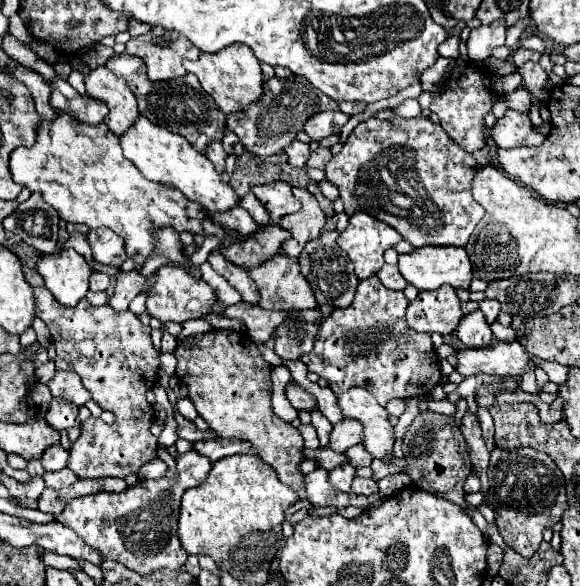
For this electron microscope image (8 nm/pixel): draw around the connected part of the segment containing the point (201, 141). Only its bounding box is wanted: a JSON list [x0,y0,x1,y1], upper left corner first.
[106,53,226,151]

